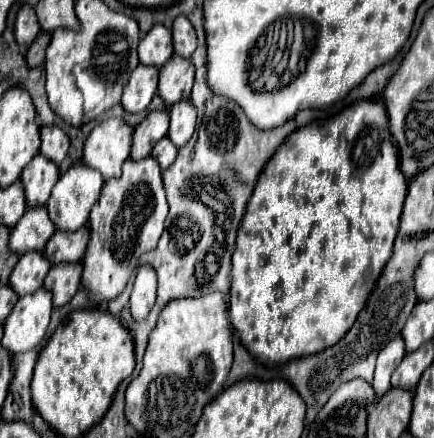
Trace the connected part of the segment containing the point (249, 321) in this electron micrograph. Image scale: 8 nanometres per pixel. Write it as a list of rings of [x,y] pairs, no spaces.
[[[360,100],[340,112],[336,118],[326,122],[310,122],[304,128],[292,132],[282,146],[276,150],[276,154],[266,162],[260,180],[256,182],[254,194],[248,202],[246,214],[242,218],[234,254],[232,254],[232,288],[230,288],[230,324],[240,332],[240,340],[246,346],[246,350],[264,366],[282,364],[292,358],[302,358],[310,354],[318,354],[330,346],[334,346],[354,324],[358,312],[364,308],[378,276],[382,274],[384,264],[392,256],[392,246],[398,234],[402,206],[408,190],[408,180],[400,172],[398,166],[398,154],[396,146],[392,142],[392,136],[388,132],[388,116],[386,108],[380,102],[372,100]]]

